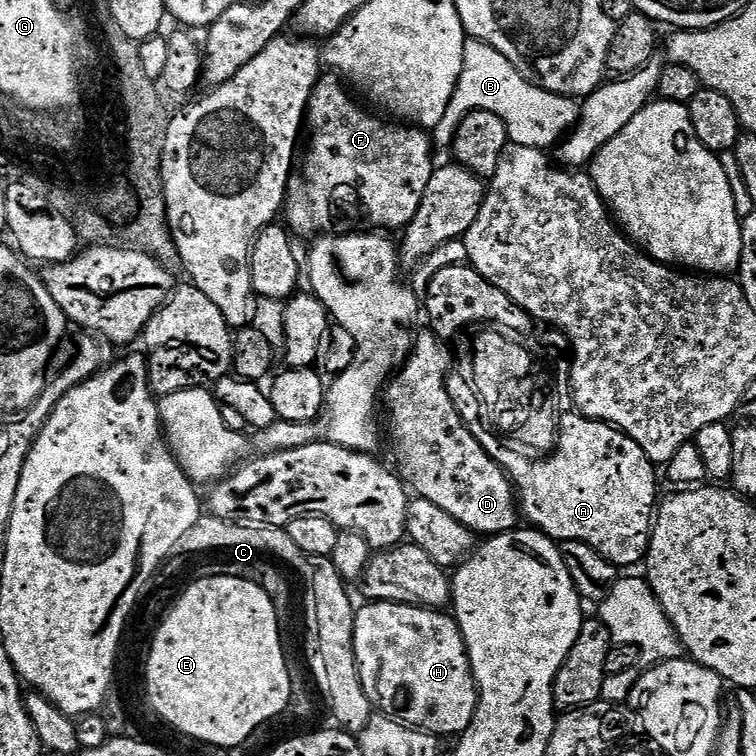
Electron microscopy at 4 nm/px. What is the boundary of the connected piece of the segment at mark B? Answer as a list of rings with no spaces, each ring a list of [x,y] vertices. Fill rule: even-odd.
[[[473,39],[465,43],[462,74],[454,98],[450,98],[450,106],[446,106],[446,118],[434,129],[435,143],[451,145],[462,118],[471,112],[498,114],[508,127],[509,141],[515,146],[548,150],[551,144],[559,145],[565,135],[560,129],[560,96],[532,84],[505,56],[498,54],[498,50]]]

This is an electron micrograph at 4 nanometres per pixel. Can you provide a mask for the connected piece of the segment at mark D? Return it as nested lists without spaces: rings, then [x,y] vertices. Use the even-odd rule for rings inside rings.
[[[427,331],[415,333],[412,351],[407,353],[402,367],[386,388],[388,424],[392,427],[392,448],[396,451],[395,467],[405,485],[419,499],[434,502],[438,510],[446,510],[450,518],[458,518],[458,522],[462,522],[462,526],[466,526],[474,534],[487,538],[500,532],[511,532],[522,520],[517,489],[503,466],[479,444],[478,438],[459,416],[448,393],[452,356],[448,353],[447,346],[436,337],[439,335],[435,331]]]

